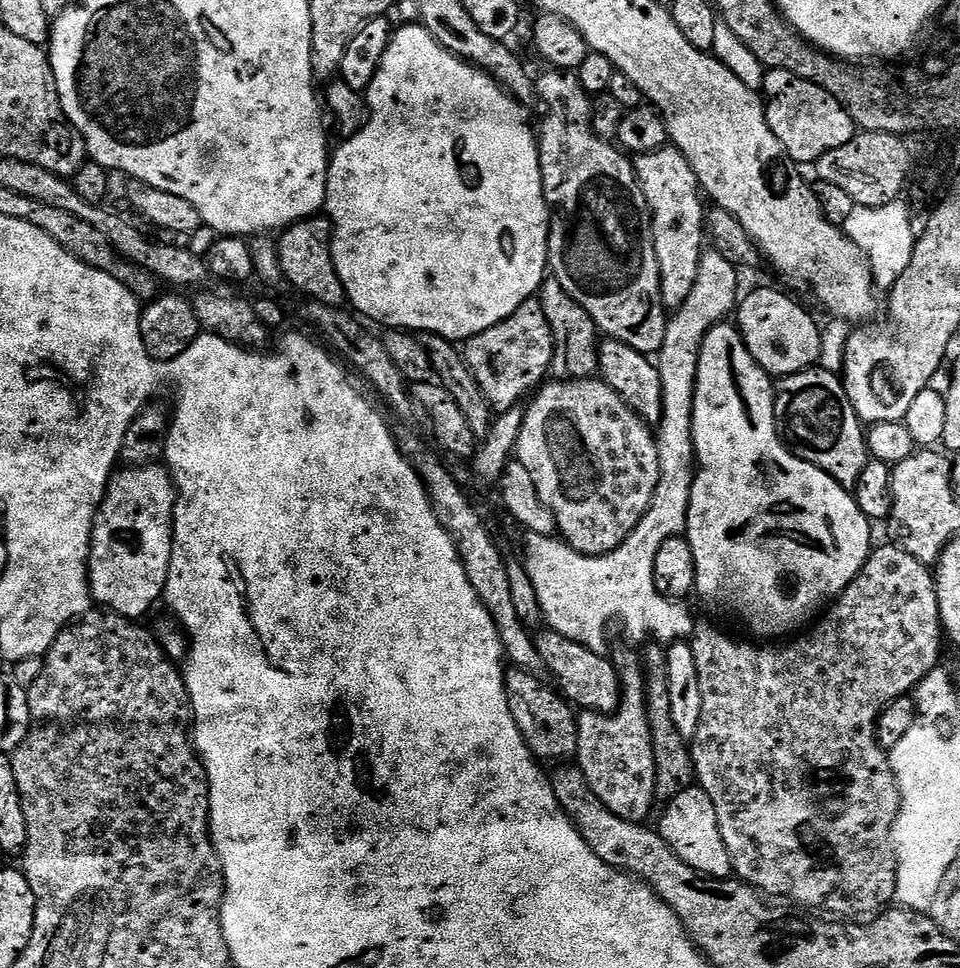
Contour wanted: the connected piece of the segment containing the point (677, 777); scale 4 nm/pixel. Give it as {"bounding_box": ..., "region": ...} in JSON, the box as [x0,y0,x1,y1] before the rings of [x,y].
{"bounding_box":[644,647,697,802],"region":[[[663,647],[648,648],[644,652],[646,669],[646,695],[648,698],[648,721],[656,762],[656,800],[667,802],[678,798],[682,790],[690,790],[697,783],[696,767],[689,741],[674,726],[674,710],[670,710],[670,682],[666,672],[667,651]]]}

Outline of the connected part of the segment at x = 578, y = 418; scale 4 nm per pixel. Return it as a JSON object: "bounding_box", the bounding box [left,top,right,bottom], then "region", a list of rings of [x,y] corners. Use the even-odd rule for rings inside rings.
{"bounding_box":[514,378,660,556],"region":[[[556,378],[551,382],[553,384],[545,383],[543,387],[535,393],[535,396],[537,396],[533,400],[532,406],[527,407],[522,430],[518,434],[518,442],[516,443],[514,456],[515,459],[522,462],[522,466],[526,466],[530,478],[534,481],[534,488],[538,490],[538,496],[541,502],[554,514],[556,527],[564,543],[569,544],[571,548],[578,550],[584,556],[601,556],[607,552],[613,552],[615,548],[620,548],[622,542],[626,542],[626,538],[630,538],[630,534],[638,526],[638,522],[642,522],[642,518],[652,506],[654,490],[658,490],[658,482],[660,481],[658,436],[648,423],[622,399],[609,384],[604,383],[603,379],[562,380]]]}

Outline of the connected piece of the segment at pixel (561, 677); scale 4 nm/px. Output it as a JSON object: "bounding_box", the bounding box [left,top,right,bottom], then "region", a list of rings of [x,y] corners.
{"bounding_box":[534,630,622,712],"region":[[[540,630],[534,636],[538,654],[542,654],[545,669],[556,675],[555,683],[562,689],[565,697],[577,709],[590,712],[614,712],[620,704],[622,676],[607,660],[604,652],[595,652],[578,642],[568,640],[562,634],[551,630]]]}

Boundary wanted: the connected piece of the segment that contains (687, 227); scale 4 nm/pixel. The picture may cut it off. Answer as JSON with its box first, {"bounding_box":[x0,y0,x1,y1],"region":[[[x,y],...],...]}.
{"bounding_box":[634,146,706,310],"region":[[[675,146],[639,153],[634,163],[636,177],[640,179],[648,209],[652,212],[654,250],[658,254],[664,306],[665,309],[675,310],[686,302],[686,298],[690,298],[690,290],[694,290],[702,249],[705,247],[706,207],[702,189],[690,162]]]}

